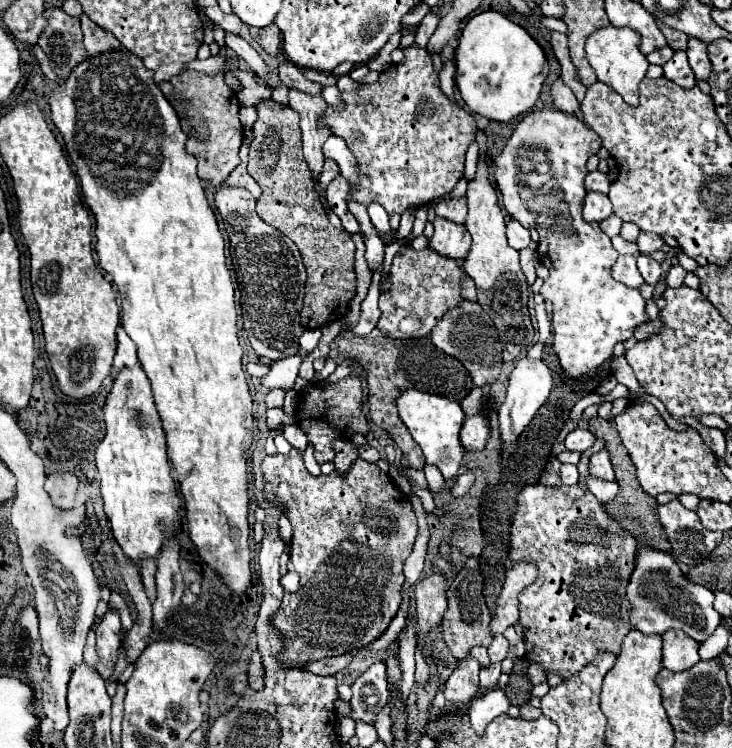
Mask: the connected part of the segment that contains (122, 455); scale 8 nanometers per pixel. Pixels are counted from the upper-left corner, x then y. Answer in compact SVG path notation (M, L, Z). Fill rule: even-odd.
M140 364L134 368L124 368L116 376L114 386L108 392L106 402L102 406L102 412L104 412L104 422L106 422L106 436L102 444L96 448L96 468L100 476L104 512L110 520L112 534L132 560L136 560L138 554L158 556L164 540L168 540L170 534L176 532L174 524L180 518L178 516L180 498L176 494L176 482L172 480L172 470L166 456L166 434L162 430L162 420L154 404L148 376L144 374Z

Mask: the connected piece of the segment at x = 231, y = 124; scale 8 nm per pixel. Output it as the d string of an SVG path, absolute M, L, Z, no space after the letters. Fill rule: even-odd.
M194 70L180 72L172 76L172 80L160 82L158 88L180 116L180 126L188 136L186 150L198 160L198 176L210 186L218 188L240 164L238 148L242 144L242 124L238 120L240 102L236 94L228 88L222 74L212 76Z

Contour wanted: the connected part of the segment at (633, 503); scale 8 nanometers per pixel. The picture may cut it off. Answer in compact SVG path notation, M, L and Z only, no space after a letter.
M592 418L588 422L588 430L592 434L596 434L596 436L602 436L604 442L606 442L606 448L610 450L610 460L612 460L612 466L614 466L614 472L616 472L616 480L618 480L618 486L620 486L620 490L616 494L616 500L612 500L612 504L610 504L612 514L622 522L624 528L636 528L634 534L636 534L636 540L640 544L652 544L652 548L660 548L664 552L670 552L672 548L670 548L670 544L668 544L668 540L664 536L664 528L658 522L658 512L656 512L658 502L656 502L656 498L648 496L640 488L640 482L636 478L636 466L632 464L632 460L628 456L628 450L624 448L614 424L604 420L604 418Z

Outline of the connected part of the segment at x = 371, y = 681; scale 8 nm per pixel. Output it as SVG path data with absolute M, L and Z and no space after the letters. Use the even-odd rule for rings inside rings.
M374 662L354 684L354 696L350 700L350 716L354 722L374 724L378 712L386 706L390 690L386 678L386 666Z

